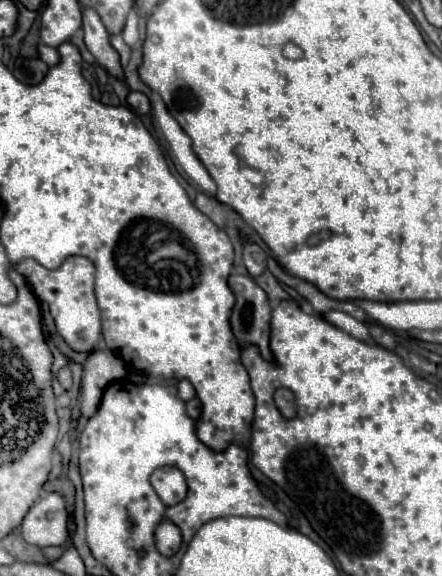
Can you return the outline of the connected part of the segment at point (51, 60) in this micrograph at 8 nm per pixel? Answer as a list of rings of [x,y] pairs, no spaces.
[[[40,44],[38,46],[38,52],[40,52],[40,58],[48,64],[48,66],[56,66],[60,62],[60,54],[56,48],[52,46],[46,46],[46,44]]]

